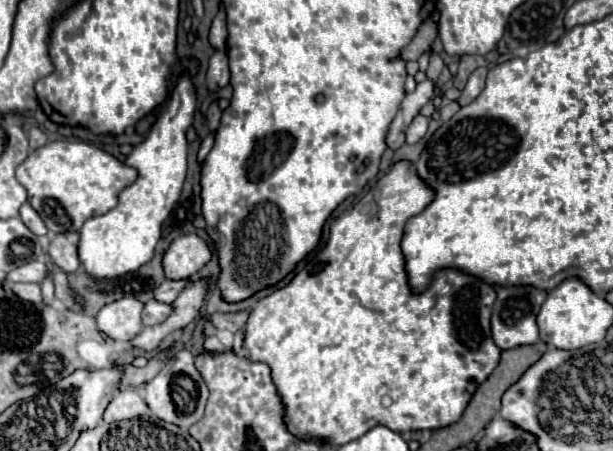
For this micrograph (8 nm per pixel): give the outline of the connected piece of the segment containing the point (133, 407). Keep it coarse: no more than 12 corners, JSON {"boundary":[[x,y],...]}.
{"boundary":[[119,390],[109,402],[107,424],[139,418],[147,404],[135,390]]}

